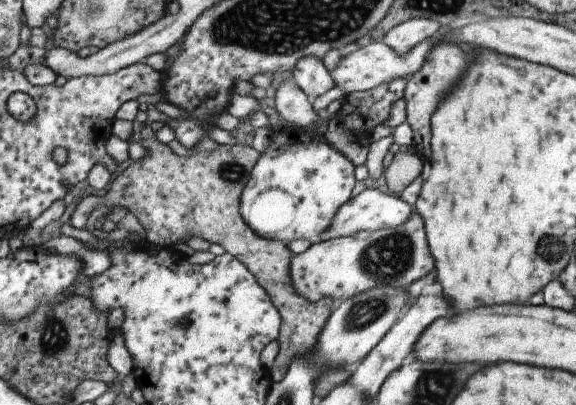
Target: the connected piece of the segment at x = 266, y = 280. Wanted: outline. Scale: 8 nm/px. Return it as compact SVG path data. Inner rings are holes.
M149 128L142 132L138 144L145 148L145 154L132 164L129 164L119 174L115 174L113 180L109 182L109 189L102 196L85 193L74 207L68 224L72 227L83 229L83 225L86 223L91 210L103 210L111 206L111 204L117 204L117 206L126 208L128 212L131 212L137 218L144 230L145 243L147 244L167 247L182 241L185 236L191 235L198 236L209 243L219 244L225 250L225 253L234 256L254 276L254 279L268 294L270 301L279 313L281 322L278 328L278 335L276 336L278 350L268 370L271 382L277 382L284 375L292 358L306 353L315 344L315 337L317 337L321 327L330 315L332 300L327 297L320 298L317 302L309 302L300 297L295 292L295 289L292 288L290 278L288 277L288 264L293 253L282 242L272 241L256 235L243 222L238 211L238 198L249 178L252 166L258 157L258 152L241 141L231 145L218 144L211 152L178 156L166 144L157 141L155 132L153 132L153 129L149 130Z

